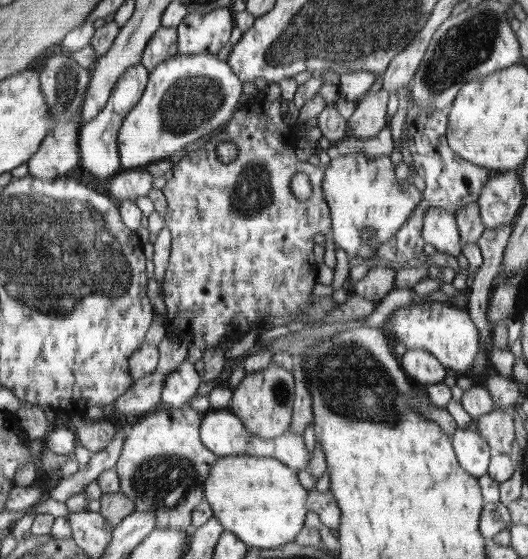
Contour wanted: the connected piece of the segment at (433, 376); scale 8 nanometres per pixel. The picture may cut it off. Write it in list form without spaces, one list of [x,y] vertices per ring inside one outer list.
[[[407,349],[398,360],[405,374],[423,386],[441,383],[447,375],[447,368],[426,350]]]

